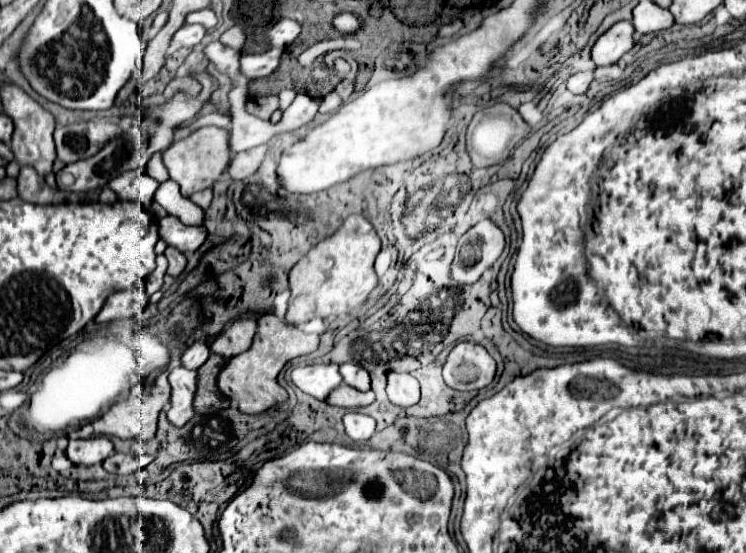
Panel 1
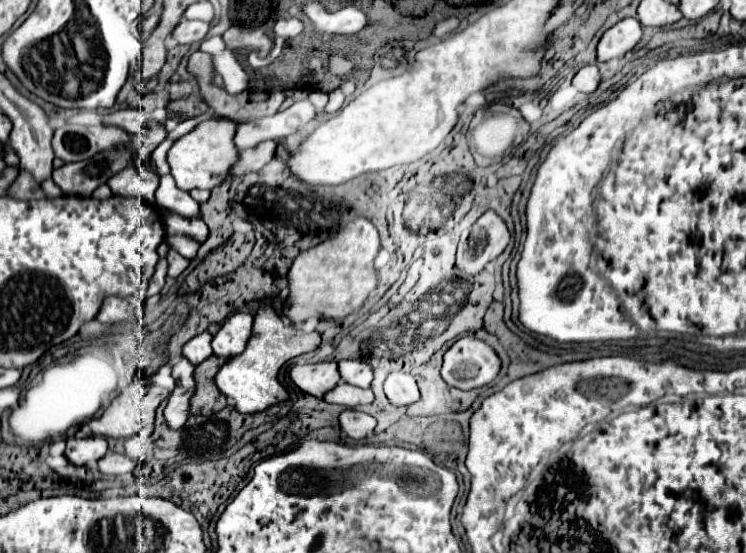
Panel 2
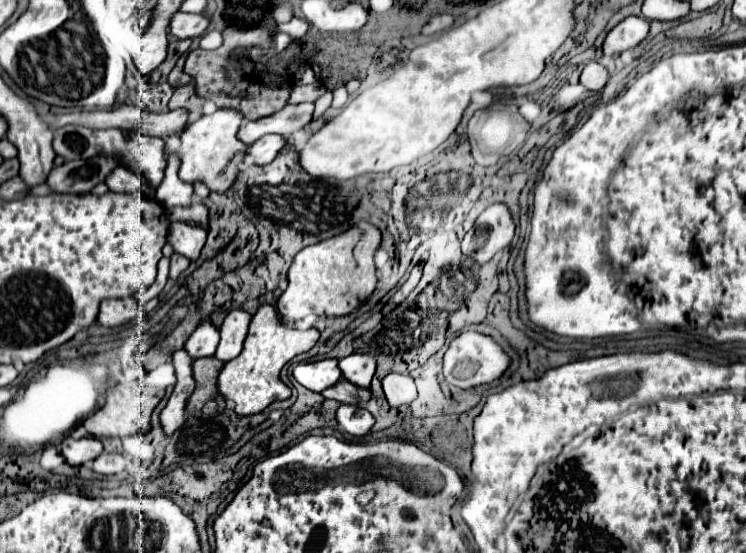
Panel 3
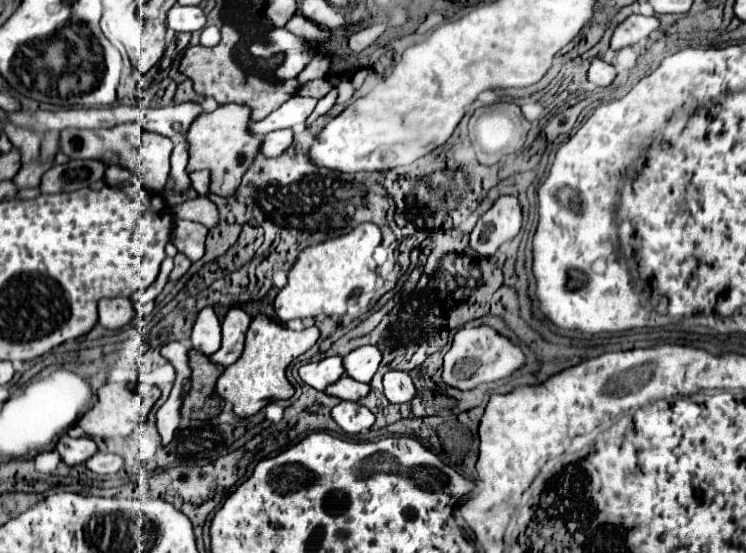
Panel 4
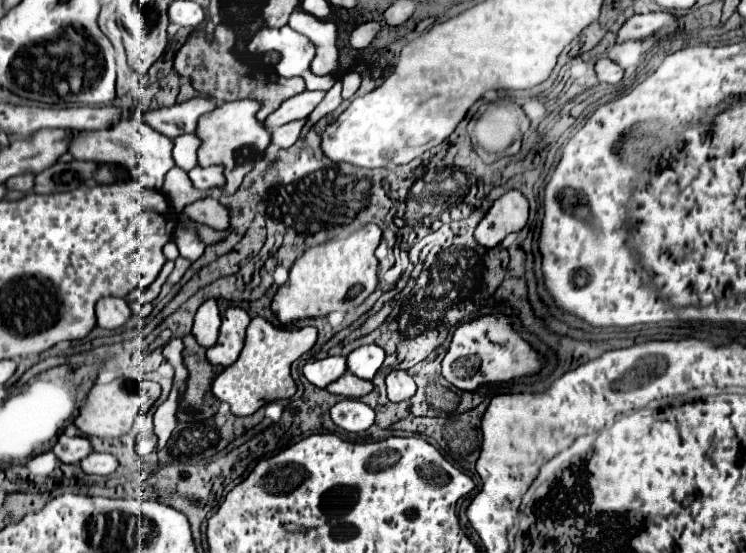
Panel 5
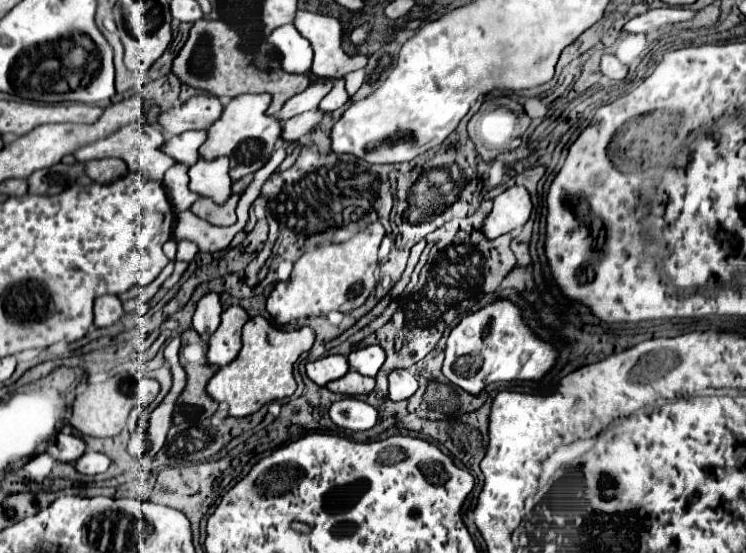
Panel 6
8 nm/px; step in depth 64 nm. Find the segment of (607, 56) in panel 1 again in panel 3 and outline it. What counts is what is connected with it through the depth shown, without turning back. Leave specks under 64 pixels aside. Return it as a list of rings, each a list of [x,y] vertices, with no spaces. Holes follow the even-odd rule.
[[[628,16],[612,28],[604,40],[604,54],[616,54],[638,46],[650,32],[650,20],[644,16]]]

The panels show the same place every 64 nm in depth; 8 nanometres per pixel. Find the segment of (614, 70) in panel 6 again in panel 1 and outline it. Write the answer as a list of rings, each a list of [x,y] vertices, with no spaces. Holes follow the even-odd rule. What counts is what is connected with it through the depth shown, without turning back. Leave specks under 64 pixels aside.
[[[580,72],[580,74],[576,74],[576,76],[570,78],[570,84],[574,84],[574,90],[576,90],[578,94],[584,94],[584,92],[588,90],[590,82],[592,82],[592,76],[586,74],[586,72]]]

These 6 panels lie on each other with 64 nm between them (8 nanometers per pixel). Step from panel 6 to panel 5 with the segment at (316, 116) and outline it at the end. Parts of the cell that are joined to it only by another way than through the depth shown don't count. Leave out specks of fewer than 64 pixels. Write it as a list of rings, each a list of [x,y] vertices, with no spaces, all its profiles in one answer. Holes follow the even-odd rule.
[[[308,118],[294,120],[294,122],[288,122],[288,124],[272,130],[272,144],[278,148],[290,148],[300,138],[300,132],[306,122],[308,122]]]

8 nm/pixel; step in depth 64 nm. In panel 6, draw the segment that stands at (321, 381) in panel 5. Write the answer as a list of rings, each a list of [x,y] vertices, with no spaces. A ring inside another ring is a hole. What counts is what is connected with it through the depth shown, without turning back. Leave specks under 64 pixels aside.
[[[334,354],[334,356],[326,356],[314,362],[306,364],[306,374],[312,382],[316,382],[318,386],[326,386],[330,380],[338,380],[342,378],[346,372],[350,370],[348,366],[348,358],[342,354]]]

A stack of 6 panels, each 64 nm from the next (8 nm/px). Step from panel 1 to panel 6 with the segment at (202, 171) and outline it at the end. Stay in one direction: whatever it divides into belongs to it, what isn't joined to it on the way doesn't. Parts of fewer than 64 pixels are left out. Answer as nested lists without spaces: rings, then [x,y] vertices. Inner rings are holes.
[[[268,92],[242,94],[242,96],[232,98],[226,104],[220,120],[216,120],[216,124],[212,124],[212,128],[208,130],[208,140],[200,146],[200,154],[208,156],[212,160],[216,156],[228,156],[232,180],[238,180],[246,174],[260,170],[270,160],[270,154],[272,154],[276,142],[282,140],[284,122],[278,120],[276,116],[266,114],[270,102],[272,102],[272,96]]]

